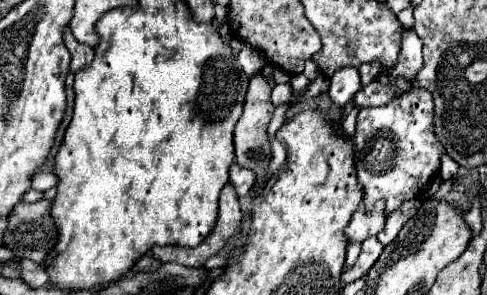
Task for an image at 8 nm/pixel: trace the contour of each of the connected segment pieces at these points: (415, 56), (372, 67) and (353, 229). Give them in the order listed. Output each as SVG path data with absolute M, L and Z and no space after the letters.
M403 31L403 47L395 69L391 71L391 77L405 75L409 81L415 81L415 71L421 69L421 63L421 39L415 35L415 31Z
M373 61L373 63L363 63L363 65L359 67L359 73L361 73L361 83L363 83L363 85L371 83L371 81L373 81L373 77L379 73L379 69L381 69L381 63L379 63L379 61Z
M379 199L373 205L371 213L367 213L367 209L363 205L359 205L345 229L345 235L349 237L349 241L365 241L367 237L377 235L385 227L385 217L387 215L385 215L383 199Z

